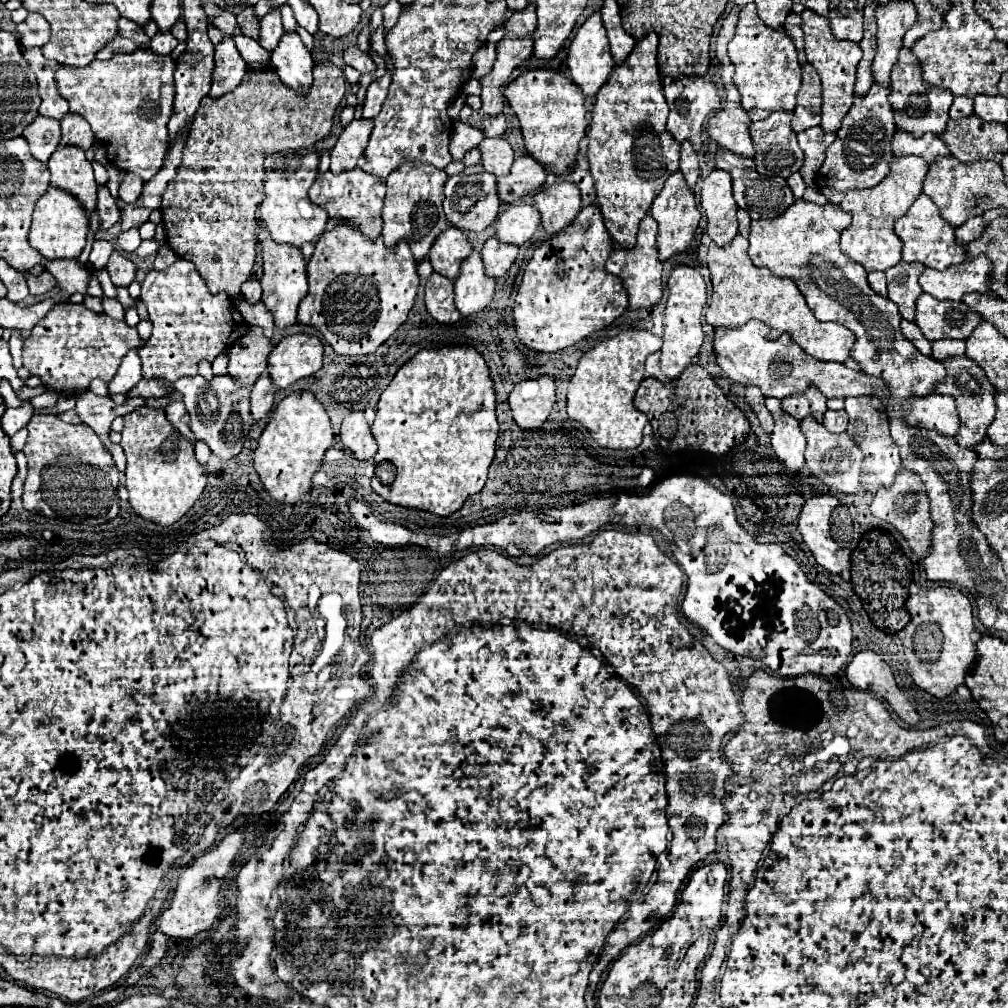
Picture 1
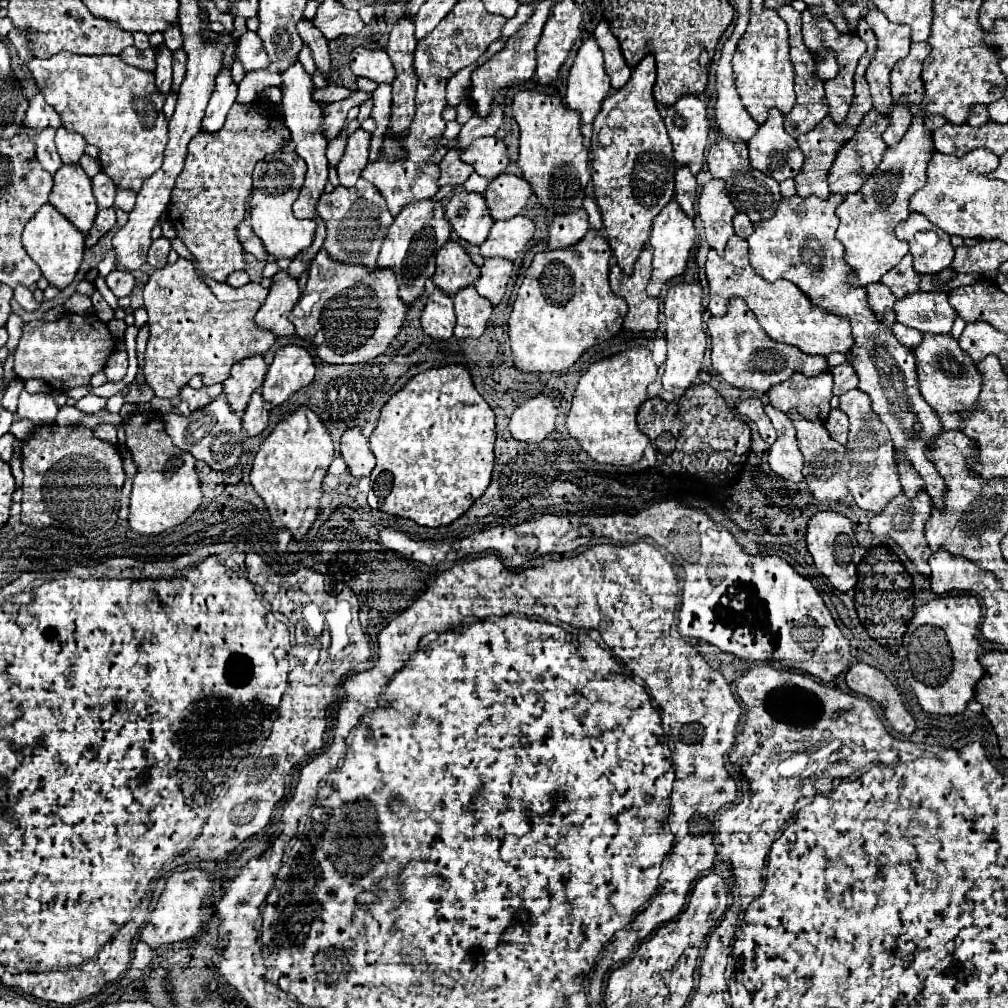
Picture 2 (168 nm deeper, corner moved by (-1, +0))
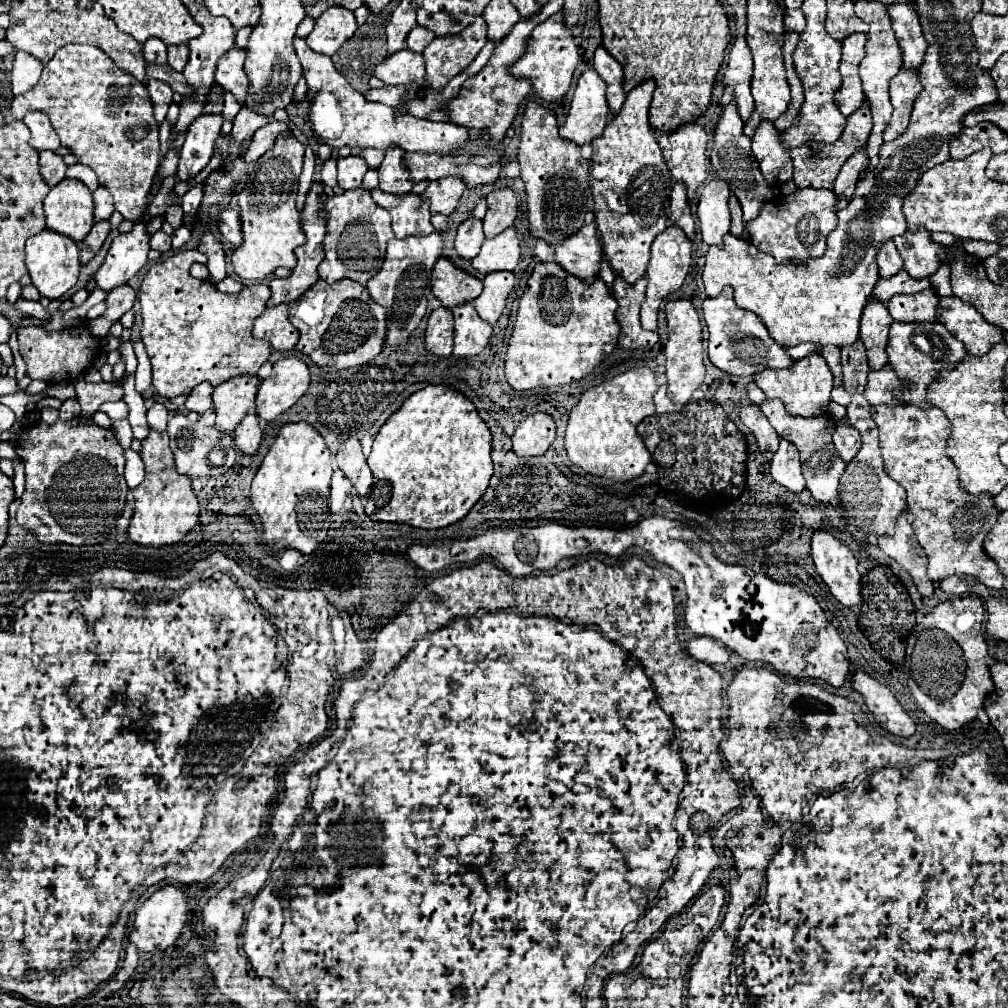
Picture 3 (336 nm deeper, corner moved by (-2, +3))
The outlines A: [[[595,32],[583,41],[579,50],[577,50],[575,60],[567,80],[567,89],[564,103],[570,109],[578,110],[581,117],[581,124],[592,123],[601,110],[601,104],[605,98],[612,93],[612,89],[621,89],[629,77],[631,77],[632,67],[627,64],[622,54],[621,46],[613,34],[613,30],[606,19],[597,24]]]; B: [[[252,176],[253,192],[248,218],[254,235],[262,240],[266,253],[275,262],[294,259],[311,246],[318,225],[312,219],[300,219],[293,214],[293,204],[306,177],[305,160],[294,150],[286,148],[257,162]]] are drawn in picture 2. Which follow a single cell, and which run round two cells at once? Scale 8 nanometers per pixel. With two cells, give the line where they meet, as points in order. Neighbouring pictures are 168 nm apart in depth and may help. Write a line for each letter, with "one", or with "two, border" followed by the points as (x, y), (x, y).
A: two, border (593, 35), (596, 44), (601, 50), (604, 69), (612, 88)
B: one

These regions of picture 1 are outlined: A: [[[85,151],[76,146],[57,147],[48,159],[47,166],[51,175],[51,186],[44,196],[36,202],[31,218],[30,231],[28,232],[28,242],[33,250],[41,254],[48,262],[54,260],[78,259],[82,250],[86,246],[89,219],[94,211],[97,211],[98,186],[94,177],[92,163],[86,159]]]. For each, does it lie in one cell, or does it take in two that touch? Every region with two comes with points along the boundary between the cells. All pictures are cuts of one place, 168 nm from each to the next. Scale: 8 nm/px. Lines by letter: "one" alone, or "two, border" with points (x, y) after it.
A: two, border (51, 185), (69, 193), (83, 209), (88, 219)

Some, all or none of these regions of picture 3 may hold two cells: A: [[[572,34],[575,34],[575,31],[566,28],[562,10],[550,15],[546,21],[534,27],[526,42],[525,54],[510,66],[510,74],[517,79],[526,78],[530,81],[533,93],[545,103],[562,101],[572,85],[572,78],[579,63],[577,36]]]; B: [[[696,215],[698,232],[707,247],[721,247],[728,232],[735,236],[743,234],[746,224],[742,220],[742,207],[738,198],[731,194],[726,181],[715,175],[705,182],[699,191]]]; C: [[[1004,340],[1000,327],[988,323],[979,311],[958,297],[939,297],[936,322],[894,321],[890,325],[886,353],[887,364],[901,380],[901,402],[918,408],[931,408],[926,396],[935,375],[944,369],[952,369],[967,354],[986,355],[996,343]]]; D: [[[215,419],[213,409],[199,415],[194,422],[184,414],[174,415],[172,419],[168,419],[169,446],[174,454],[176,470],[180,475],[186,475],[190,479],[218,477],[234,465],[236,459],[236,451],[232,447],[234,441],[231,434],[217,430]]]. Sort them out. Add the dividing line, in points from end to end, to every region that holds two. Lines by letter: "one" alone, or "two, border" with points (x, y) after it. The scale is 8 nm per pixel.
A: one
B: two, border (730, 193), (727, 198), (727, 206), (730, 213), (729, 231)
C: two, border (936, 322), (939, 322), (960, 341), (967, 353)
D: one

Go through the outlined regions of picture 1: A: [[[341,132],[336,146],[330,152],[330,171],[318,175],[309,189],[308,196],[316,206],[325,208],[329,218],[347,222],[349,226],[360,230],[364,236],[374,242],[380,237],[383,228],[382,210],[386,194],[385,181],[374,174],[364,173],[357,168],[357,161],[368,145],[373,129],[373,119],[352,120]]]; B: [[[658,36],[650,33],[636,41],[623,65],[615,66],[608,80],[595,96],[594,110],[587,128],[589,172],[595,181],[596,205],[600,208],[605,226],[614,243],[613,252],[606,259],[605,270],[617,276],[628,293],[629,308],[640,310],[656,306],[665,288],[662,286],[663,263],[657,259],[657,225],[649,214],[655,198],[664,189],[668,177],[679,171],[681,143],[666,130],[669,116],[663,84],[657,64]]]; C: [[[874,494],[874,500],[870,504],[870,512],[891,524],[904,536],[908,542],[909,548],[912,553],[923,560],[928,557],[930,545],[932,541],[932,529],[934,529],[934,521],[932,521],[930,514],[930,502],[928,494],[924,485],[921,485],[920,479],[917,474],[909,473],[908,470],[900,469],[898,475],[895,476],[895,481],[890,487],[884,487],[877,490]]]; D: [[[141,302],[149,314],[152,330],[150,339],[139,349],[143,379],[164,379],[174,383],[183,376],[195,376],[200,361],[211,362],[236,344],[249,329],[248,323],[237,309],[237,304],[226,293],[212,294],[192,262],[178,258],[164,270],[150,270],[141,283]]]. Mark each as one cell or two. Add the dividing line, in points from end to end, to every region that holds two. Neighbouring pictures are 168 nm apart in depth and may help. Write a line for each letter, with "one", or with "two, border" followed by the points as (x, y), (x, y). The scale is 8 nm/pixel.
A: two, border (356, 167), (341, 173), (330, 171)
B: two, border (648, 214), (638, 224), (636, 241), (632, 247), (626, 249), (617, 244), (614, 245)
C: one
D: one

